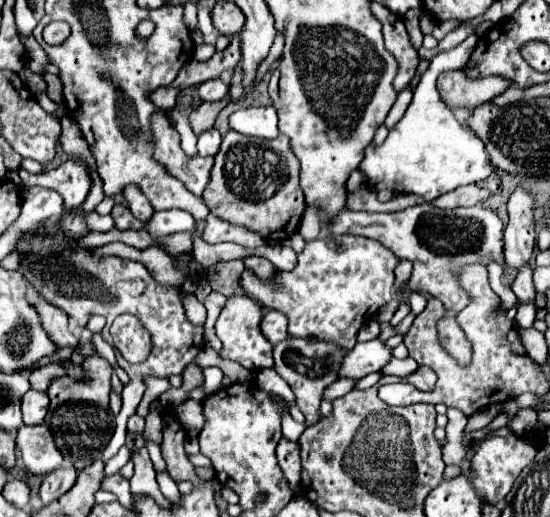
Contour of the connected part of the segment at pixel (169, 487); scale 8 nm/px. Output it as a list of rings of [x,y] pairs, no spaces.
[[[159,471],[159,473],[157,473],[157,483],[159,483],[159,489],[161,489],[161,493],[163,493],[163,495],[165,495],[169,501],[179,497],[177,485],[175,485],[175,481],[169,477],[169,473],[165,473],[165,471]]]

